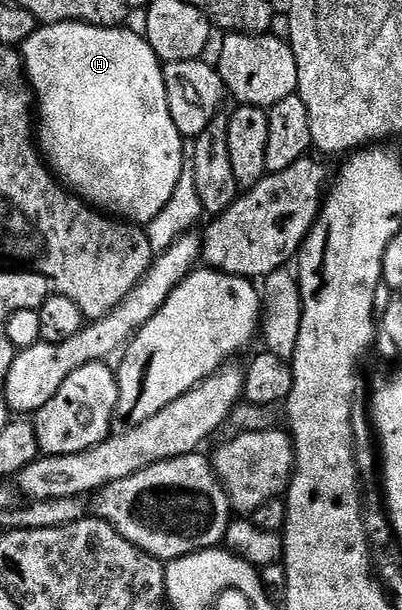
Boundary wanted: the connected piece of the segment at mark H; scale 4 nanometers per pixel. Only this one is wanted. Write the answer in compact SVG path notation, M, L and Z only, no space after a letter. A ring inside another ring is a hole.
M77 21L46 23L26 40L20 52L28 84L36 98L36 141L46 164L83 201L115 218L125 219L131 223L149 223L156 219L156 215L160 215L160 211L164 211L168 199L172 199L172 191L176 191L176 183L180 183L182 164L188 153L187 150L182 150L184 144L182 132L176 127L176 123L172 123L163 62L159 61L141 32L133 33L126 28Z

